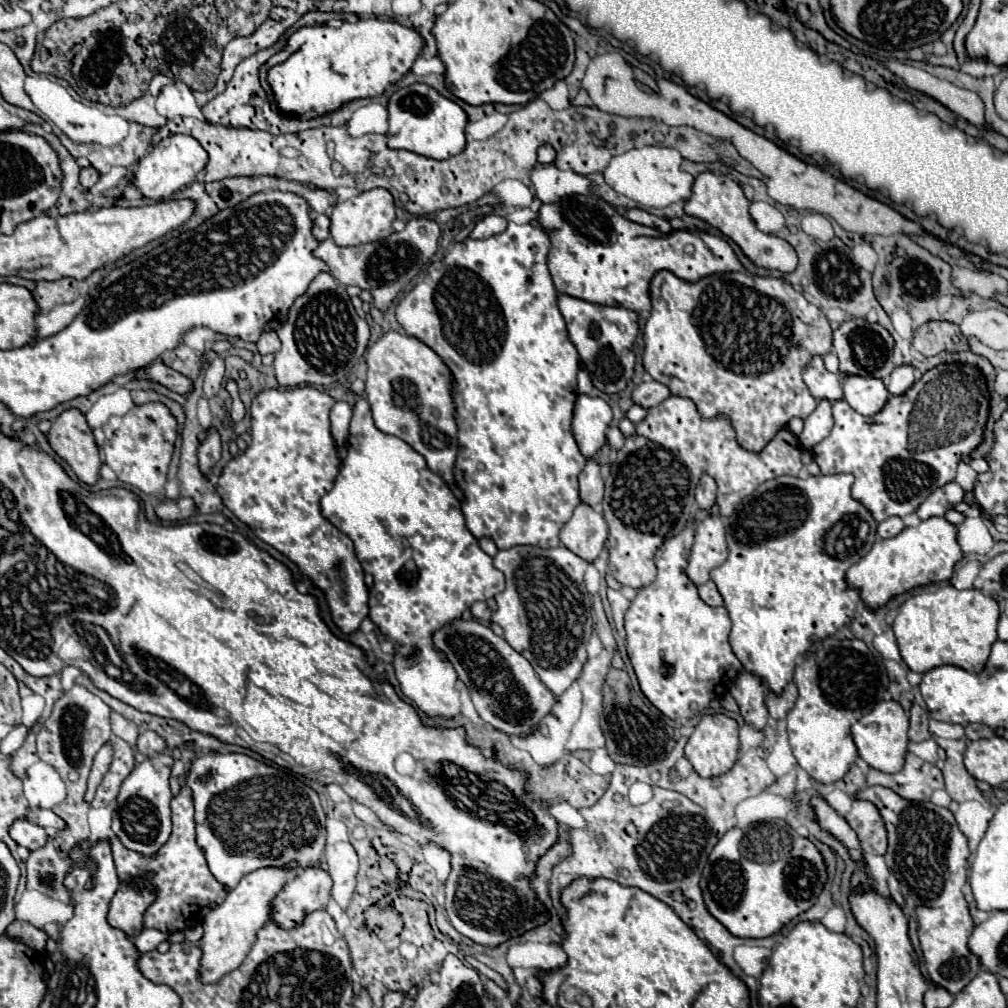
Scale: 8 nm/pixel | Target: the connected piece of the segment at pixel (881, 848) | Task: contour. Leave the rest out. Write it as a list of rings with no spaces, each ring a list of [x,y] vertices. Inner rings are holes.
[[[855,800],[851,812],[845,818],[859,834],[861,846],[865,852],[881,854],[881,856],[887,852],[887,830],[883,826],[883,818],[873,802]]]

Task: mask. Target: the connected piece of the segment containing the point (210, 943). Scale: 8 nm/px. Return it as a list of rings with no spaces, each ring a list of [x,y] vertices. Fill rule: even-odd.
[[[289,864],[285,868],[255,870],[247,876],[243,876],[243,880],[237,884],[237,888],[231,890],[227,894],[227,898],[205,916],[203,936],[199,940],[199,948],[203,952],[201,970],[199,970],[201,982],[215,984],[225,974],[239,968],[239,964],[245,960],[247,952],[251,950],[251,946],[257,938],[255,936],[257,930],[269,922],[269,902],[283,888],[283,884],[295,876],[295,872],[297,872],[295,864]]]

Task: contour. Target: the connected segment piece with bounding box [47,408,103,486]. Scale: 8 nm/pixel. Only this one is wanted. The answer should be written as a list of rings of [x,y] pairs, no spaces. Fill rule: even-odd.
[[[65,410],[49,430],[51,448],[73,468],[77,478],[89,486],[93,486],[101,476],[101,454],[87,426],[85,416],[79,410]]]

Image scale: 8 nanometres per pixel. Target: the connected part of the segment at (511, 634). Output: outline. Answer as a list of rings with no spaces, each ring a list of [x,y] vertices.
[[[513,546],[499,550],[493,564],[505,574],[507,588],[495,596],[497,612],[491,620],[505,630],[505,640],[531,662],[543,684],[555,696],[563,694],[587,662],[585,646],[593,624],[589,592],[583,582],[587,562],[565,546]]]

